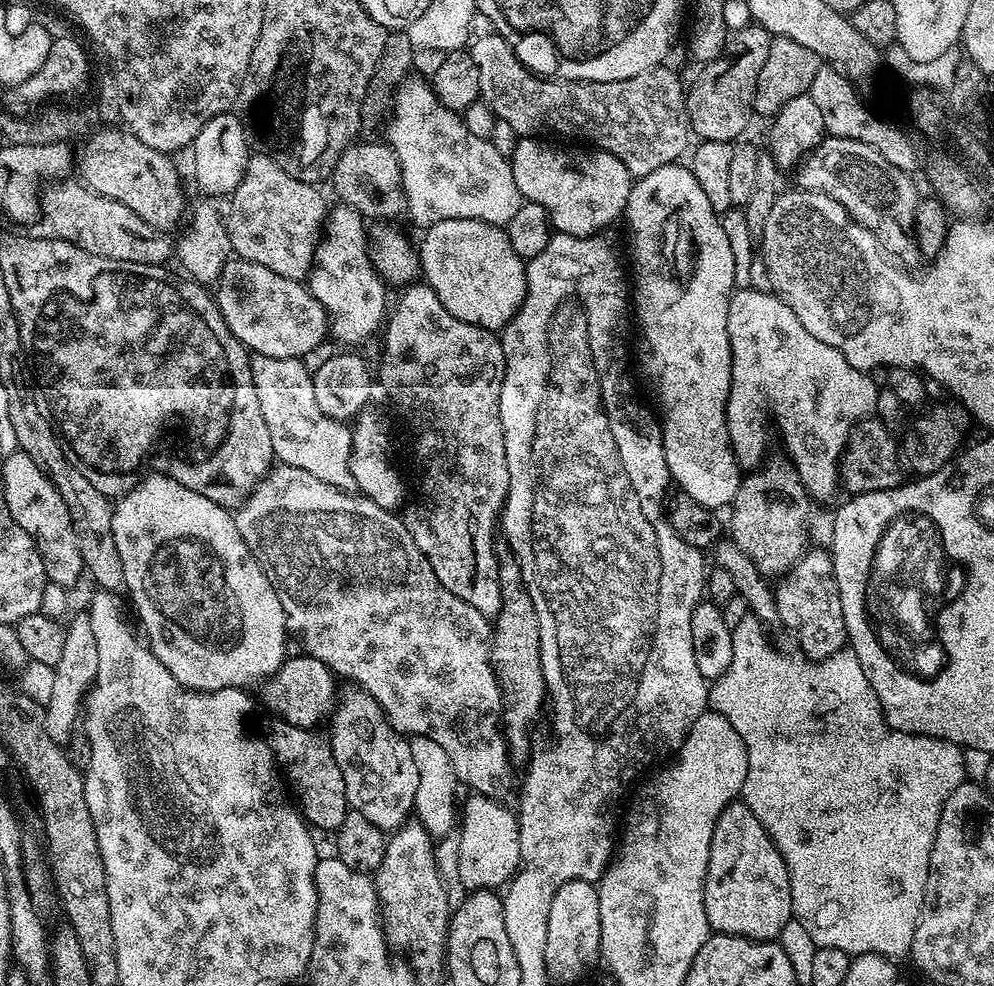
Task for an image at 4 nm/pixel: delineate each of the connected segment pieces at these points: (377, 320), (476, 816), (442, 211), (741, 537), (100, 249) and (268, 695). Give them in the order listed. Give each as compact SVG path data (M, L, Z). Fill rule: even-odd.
M333 207L326 217L326 227L316 250L312 271L306 280L308 291L314 298L318 298L320 305L328 311L329 317L331 317L331 339L341 340L344 344L360 344L363 340L370 339L376 331L376 335L381 331L386 320L386 308L384 312L386 285L372 264L370 244L366 239L364 224L366 224L365 217L359 216L352 208Z
M473 793L464 804L460 814L460 858L456 875L469 891L494 890L503 887L519 869L521 854L520 824L517 815L483 793Z
M416 74L409 75L401 81L394 95L386 144L396 155L406 212L412 215L413 222L431 226L440 220L481 220L487 224L508 225L522 202L509 157L499 147L495 148L495 143L474 138L474 134L466 130L463 115L438 102L427 79L419 80Z
M765 459L760 467L741 479L730 505L732 533L730 539L754 562L765 578L779 578L796 565L809 543L809 497L800 473L787 459Z
M52 182L43 189L39 197L40 211L43 219L53 228L61 240L77 244L95 256L118 262L135 264L167 265L174 256L174 244L164 234L144 224L142 218L132 215L130 206L112 198L99 196L89 190L83 183ZM48 188L48 189L47 189Z
M299 654L293 658L285 659L280 669L273 676L263 681L260 696L264 704L273 713L273 717L290 722L299 728L315 729L315 724L320 724L329 719L334 707L334 699L337 693L337 677L327 664L323 664L318 658L307 654Z

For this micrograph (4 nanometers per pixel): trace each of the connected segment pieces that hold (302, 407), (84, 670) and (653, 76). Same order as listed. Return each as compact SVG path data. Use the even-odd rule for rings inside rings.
M253 355L251 362L252 381L258 390L258 406L262 406L262 418L266 418L266 430L270 430L273 457L279 463L306 470L306 474L314 474L314 478L322 478L322 482L340 488L343 492L352 492L356 488L352 473L352 428L328 417L319 408L314 394L313 373L305 368L303 359L287 360Z
M81 610L76 615L73 613L69 622L65 629L62 656L55 664L53 691L49 702L44 706L46 716L42 718L50 738L54 738L56 744L61 746L71 741L72 733L77 727L78 712L80 710L81 713L82 710L82 701L96 680L98 672L98 646L95 645L94 632L87 611Z
M495 34L475 37L471 41L470 51L474 66L478 66L480 99L488 103L501 125L509 124L517 132L517 137L544 138L547 137L549 128L556 136L577 136L580 140L589 140L593 149L614 154L614 158L618 158L618 162L622 162L622 166L626 166L626 170L634 178L650 174L667 164L677 163L688 140L690 141L686 84L668 66L652 68L634 78L610 82L565 82L533 74L518 59L509 44Z

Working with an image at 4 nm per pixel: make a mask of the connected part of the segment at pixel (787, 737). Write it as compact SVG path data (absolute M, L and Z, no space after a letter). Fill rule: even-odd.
M745 614L737 624L731 625L733 636L733 658L726 672L714 680L708 690L708 702L711 711L722 714L738 730L748 755L748 773L742 793L742 802L762 822L762 826L770 834L774 846L782 854L786 862L786 870L790 874L790 898L792 914L795 920L806 928L814 943L821 948L838 946L838 950L846 950L855 958L866 952L876 952L880 956L897 958L909 951L914 938L916 923L924 905L926 882L930 870L930 854L934 846L934 838L938 830L938 822L942 810L952 800L954 790L965 783L964 756L965 749L949 740L939 740L937 736L922 736L915 732L900 732L888 725L884 709L880 707L878 698L872 692L870 682L866 682L866 674L862 674L862 665L851 650L836 652L824 660L811 661L803 655L787 656L779 652L768 641L765 625L756 616Z

